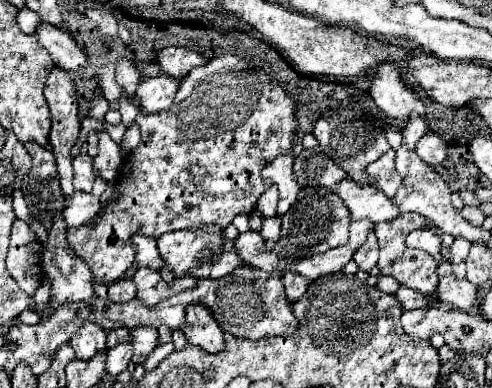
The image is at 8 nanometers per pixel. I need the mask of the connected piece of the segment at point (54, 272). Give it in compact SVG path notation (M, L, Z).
M56 218L52 230L48 232L48 248L42 250L42 272L52 280L52 310L56 310L60 304L64 302L80 302L86 298L94 296L92 284L94 284L94 276L90 272L90 268L86 266L84 260L78 260L74 256L74 252L68 248L66 244L66 226L62 218Z

